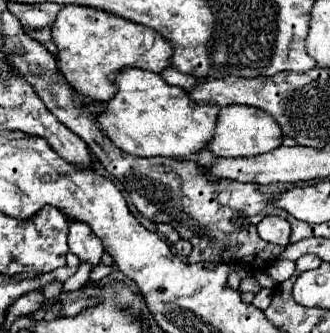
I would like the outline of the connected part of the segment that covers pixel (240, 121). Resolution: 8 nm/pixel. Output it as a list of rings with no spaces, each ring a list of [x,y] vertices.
[[[228,105],[220,109],[218,123],[216,123],[216,135],[210,141],[208,151],[216,153],[218,157],[256,157],[256,155],[272,151],[274,147],[280,147],[282,139],[284,135],[280,131],[280,125],[266,111],[248,107],[248,105]]]

